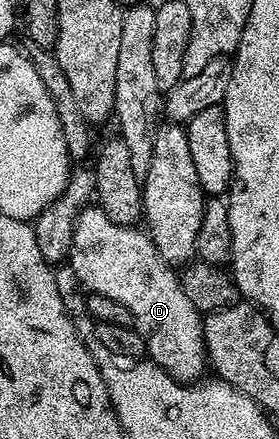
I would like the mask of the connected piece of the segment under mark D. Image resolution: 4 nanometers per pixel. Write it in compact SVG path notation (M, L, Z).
M80 210L73 232L69 265L90 293L109 296L109 300L117 300L117 304L125 304L125 308L129 308L133 328L142 336L147 349L146 357L156 362L165 372L169 372L169 376L179 382L194 384L206 375L203 373L208 373L201 311L193 304L193 300L189 300L189 296L185 296L180 275L157 252L150 234L135 226L118 226L116 222L109 220L104 210Z

